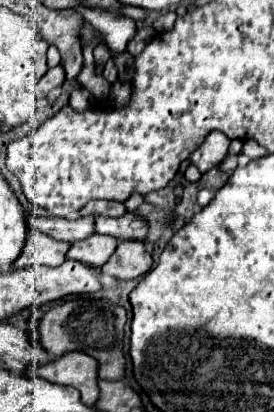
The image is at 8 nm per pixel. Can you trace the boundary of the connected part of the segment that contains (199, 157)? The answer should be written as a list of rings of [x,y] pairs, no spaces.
[[[208,134],[204,146],[200,146],[196,154],[192,154],[190,162],[196,164],[198,170],[204,174],[216,168],[228,156],[228,148],[230,148],[230,140],[224,134]]]

